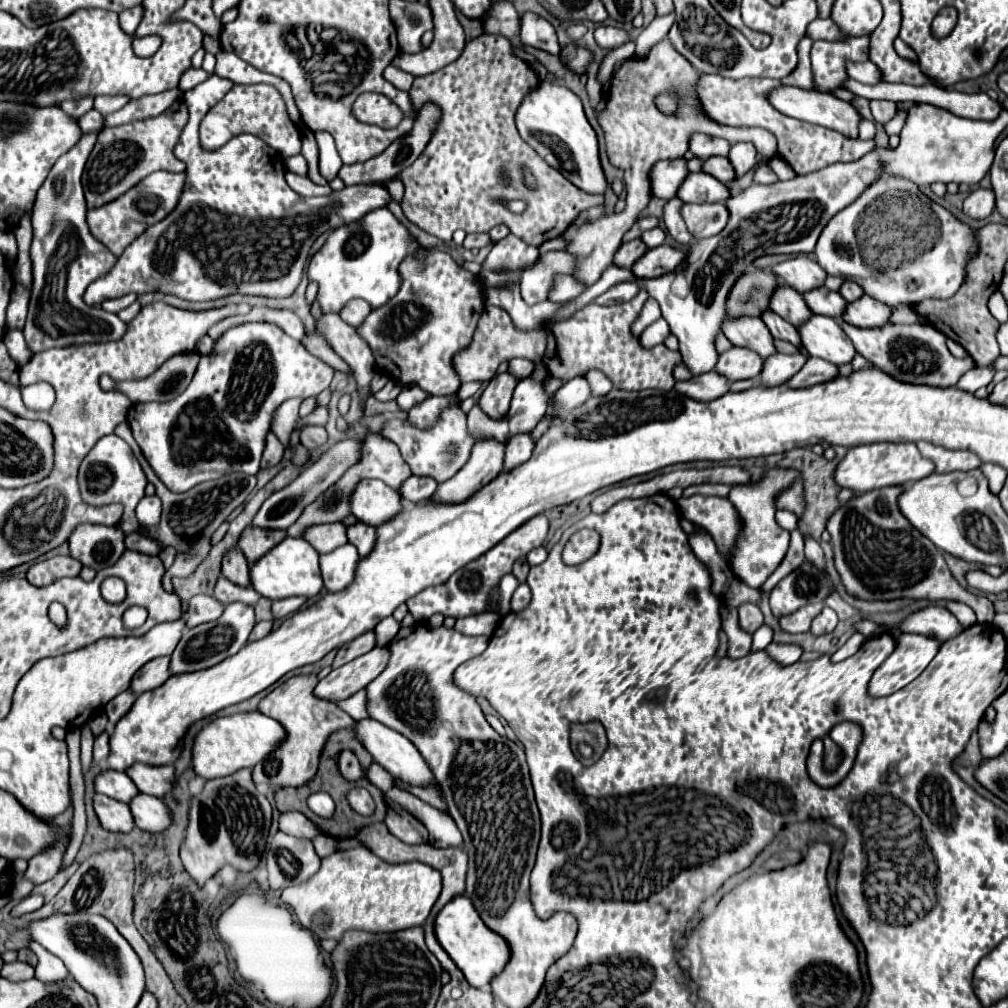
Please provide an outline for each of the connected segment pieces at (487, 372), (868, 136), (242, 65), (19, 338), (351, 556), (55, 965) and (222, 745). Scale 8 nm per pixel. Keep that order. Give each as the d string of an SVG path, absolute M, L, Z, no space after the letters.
M486 306L478 320L474 340L470 342L468 348L460 350L454 356L454 370L458 370L458 378L462 382L488 382L492 380L502 362L508 362L516 357L540 362L544 352L546 352L546 332L543 323L530 331L518 330L506 312L502 312L496 306Z
M860 116L860 140L872 140L876 136L876 124Z
M220 50L216 54L216 70L214 74L220 76L220 78L226 78L226 80L232 80L234 84L272 84L284 98L286 102L286 108L288 108L288 116L292 122L300 122L300 114L298 114L298 108L294 104L294 98L292 98L292 92L290 92L290 86L278 78L278 76L270 76L266 72L260 72L256 68L252 68L248 62L242 62L236 54L228 54L224 50Z
M8 330L4 335L3 341L10 356L14 358L14 362L18 362L18 366L24 366L32 358L32 354L28 352L28 346L24 342L22 330Z
M350 544L338 546L334 552L320 556L320 574L328 592L344 590L352 582L358 558L358 550Z
M30 942L30 950L40 960L40 970L36 970L36 978L40 982L62 982L68 978L66 966L60 962L58 956L50 954L46 948L42 948L38 942Z
M246 712L222 716L204 724L202 730L194 736L192 768L204 780L230 776L242 768L254 768L254 764L264 760L266 754L270 754L270 750L274 750L282 742L282 738L286 738L282 726L276 720L266 718L264 714Z

